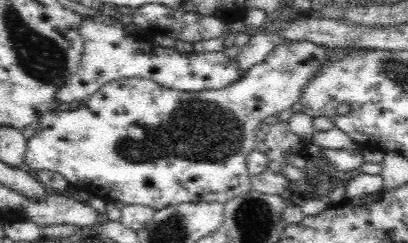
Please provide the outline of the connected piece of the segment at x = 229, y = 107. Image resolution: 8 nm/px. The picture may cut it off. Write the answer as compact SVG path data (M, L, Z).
M283 42L280 46L276 46L268 54L260 64L254 66L251 70L244 73L237 82L229 85L223 90L205 91L200 93L179 92L176 90L166 89L150 80L116 80L106 84L104 88L100 88L90 100L87 100L76 110L58 111L57 109L50 110L40 116L38 119L39 127L35 129L34 134L27 138L24 160L22 167L25 167L29 172L42 172L42 170L50 170L53 173L59 174L65 178L70 185L74 186L82 194L82 196L96 196L106 201L121 200L126 205L146 205L156 210L163 209L167 206L179 205L182 203L197 203L197 202L219 202L222 205L235 196L240 196L244 192L251 189L252 176L247 171L246 158L250 156L254 150L255 136L257 129L261 126L261 120L268 116L277 116L282 110L290 108L296 109L300 96L304 88L315 80L321 69L339 57L350 57L351 55L362 55L367 50L364 48L355 48L354 46L344 46L344 48L329 48L328 46L316 46L312 42Z

